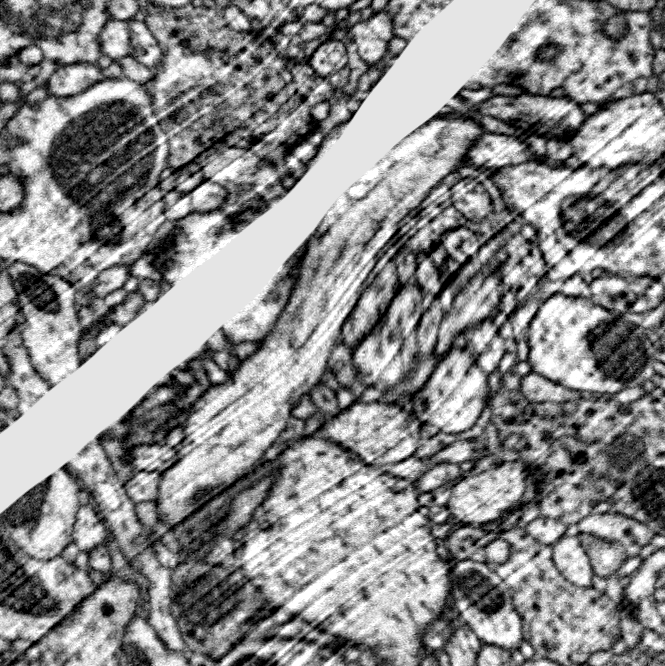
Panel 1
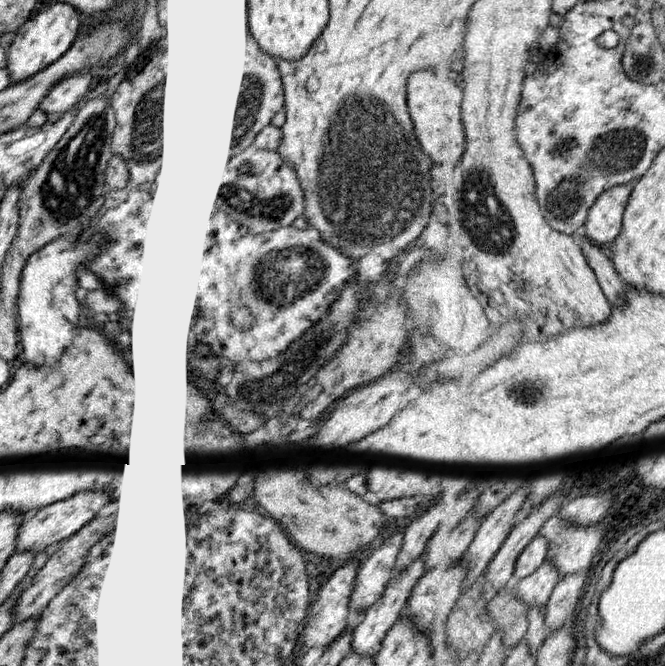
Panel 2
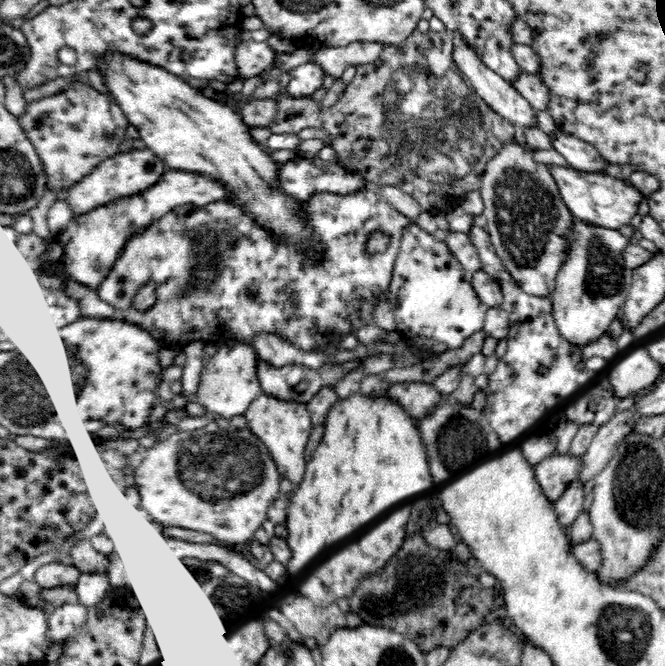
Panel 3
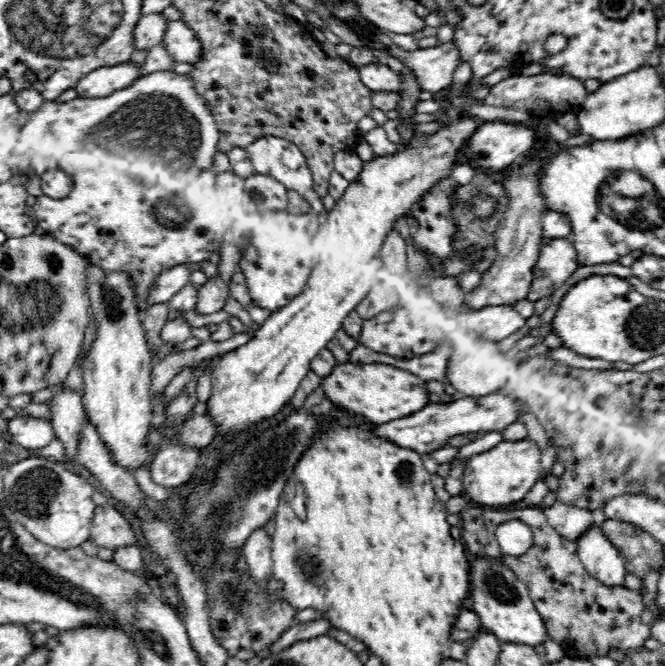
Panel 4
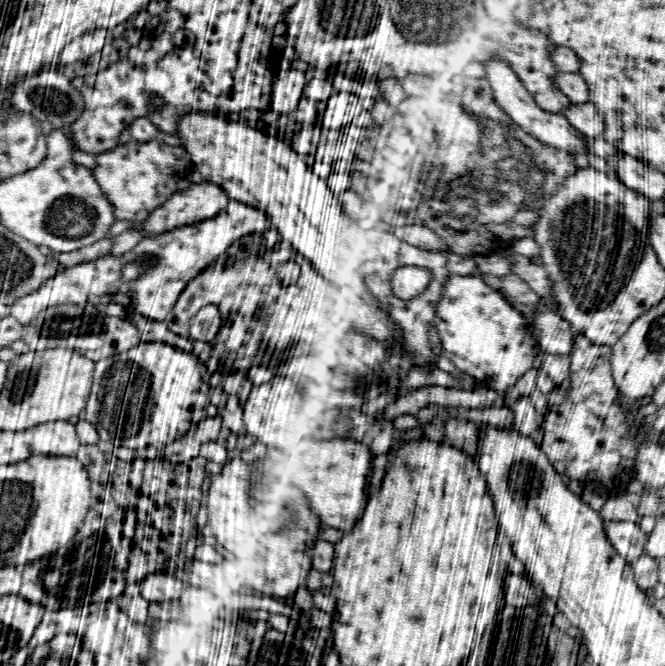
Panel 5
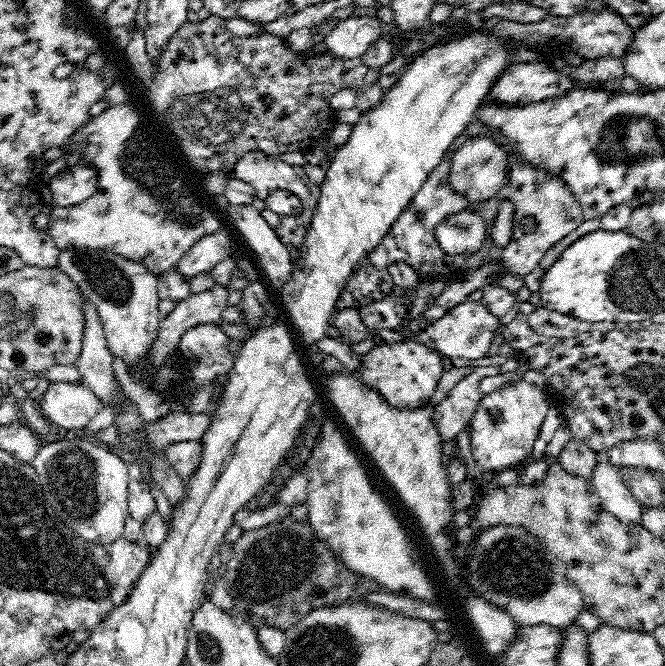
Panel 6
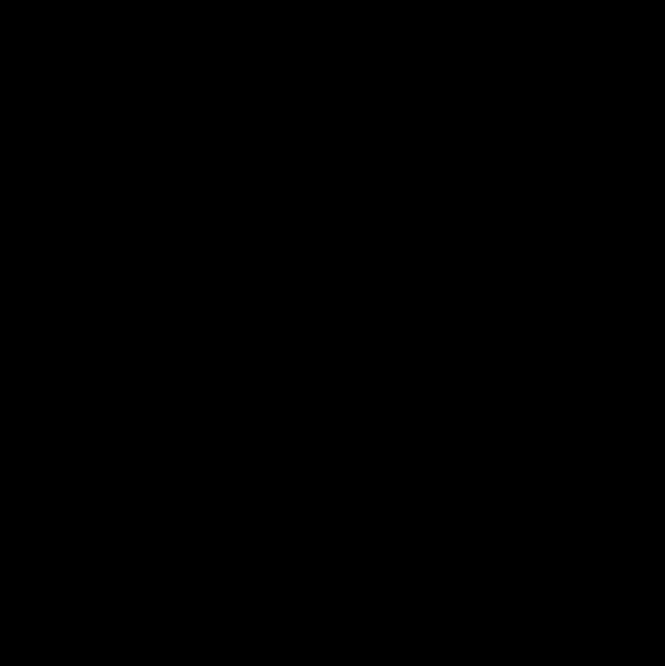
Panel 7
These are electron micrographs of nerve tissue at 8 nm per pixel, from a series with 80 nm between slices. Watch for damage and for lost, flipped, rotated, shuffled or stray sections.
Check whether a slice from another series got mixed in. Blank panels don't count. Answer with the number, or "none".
2

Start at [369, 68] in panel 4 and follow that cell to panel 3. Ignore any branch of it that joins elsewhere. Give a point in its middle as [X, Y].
[305, 80]

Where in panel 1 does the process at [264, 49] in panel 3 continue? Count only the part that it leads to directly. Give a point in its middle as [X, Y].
[371, 38]

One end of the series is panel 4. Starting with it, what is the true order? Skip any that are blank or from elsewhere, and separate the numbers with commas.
4, 1, 6, 5, 3

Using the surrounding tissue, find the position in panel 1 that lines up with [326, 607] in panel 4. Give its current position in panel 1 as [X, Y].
[300, 613]

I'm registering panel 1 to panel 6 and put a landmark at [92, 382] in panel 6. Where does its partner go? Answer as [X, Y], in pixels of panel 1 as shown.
[6, 364]

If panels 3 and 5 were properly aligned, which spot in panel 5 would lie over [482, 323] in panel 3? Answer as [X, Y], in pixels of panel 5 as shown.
[541, 363]

